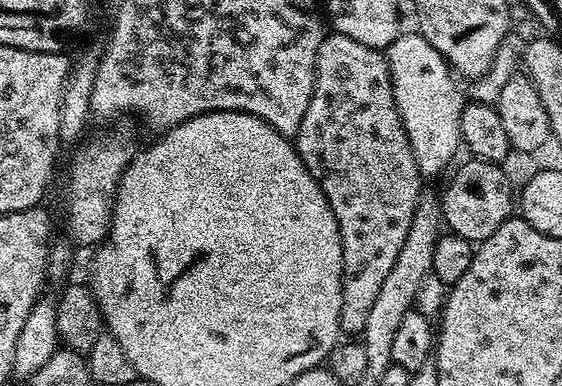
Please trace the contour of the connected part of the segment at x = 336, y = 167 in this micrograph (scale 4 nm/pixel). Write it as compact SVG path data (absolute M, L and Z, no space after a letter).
M326 34L317 50L317 76L311 105L307 105L307 113L303 113L295 146L303 165L307 165L311 177L315 177L323 189L339 225L343 249L339 321L346 336L357 337L363 325L367 325L375 297L379 297L379 289L383 289L383 281L387 281L387 273L391 273L391 265L395 265L395 257L399 257L403 241L407 241L413 206L417 203L423 182L395 105L393 83L389 80L389 61L380 50L361 45L351 37Z

